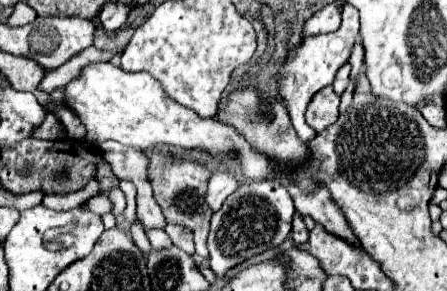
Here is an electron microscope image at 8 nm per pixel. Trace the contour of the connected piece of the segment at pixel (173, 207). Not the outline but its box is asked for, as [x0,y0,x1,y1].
[146,152,212,256]

